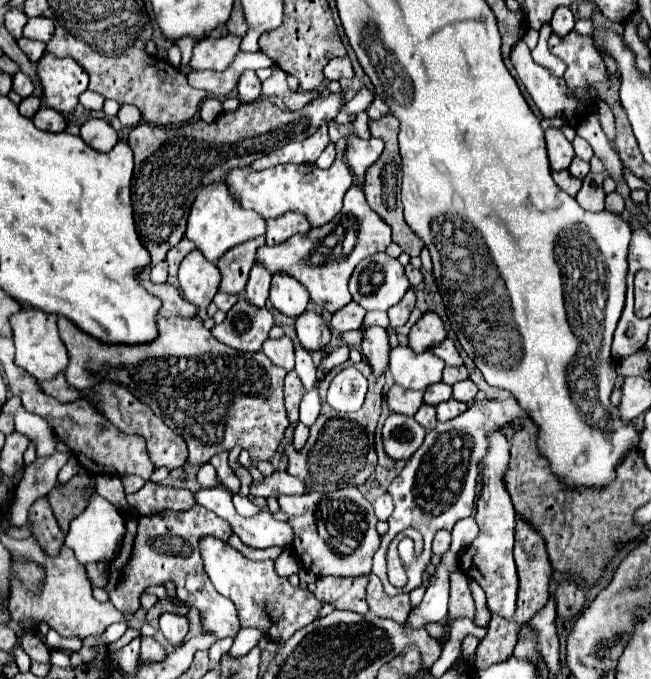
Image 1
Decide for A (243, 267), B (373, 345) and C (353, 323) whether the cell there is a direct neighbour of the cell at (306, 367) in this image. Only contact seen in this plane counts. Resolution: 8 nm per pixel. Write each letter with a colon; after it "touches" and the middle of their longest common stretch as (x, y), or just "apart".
A: apart
B: apart
C: apart

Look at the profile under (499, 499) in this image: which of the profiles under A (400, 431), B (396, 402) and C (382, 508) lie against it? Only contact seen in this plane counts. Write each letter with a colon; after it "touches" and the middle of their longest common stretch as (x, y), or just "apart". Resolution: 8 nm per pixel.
A: apart
B: apart
C: apart

